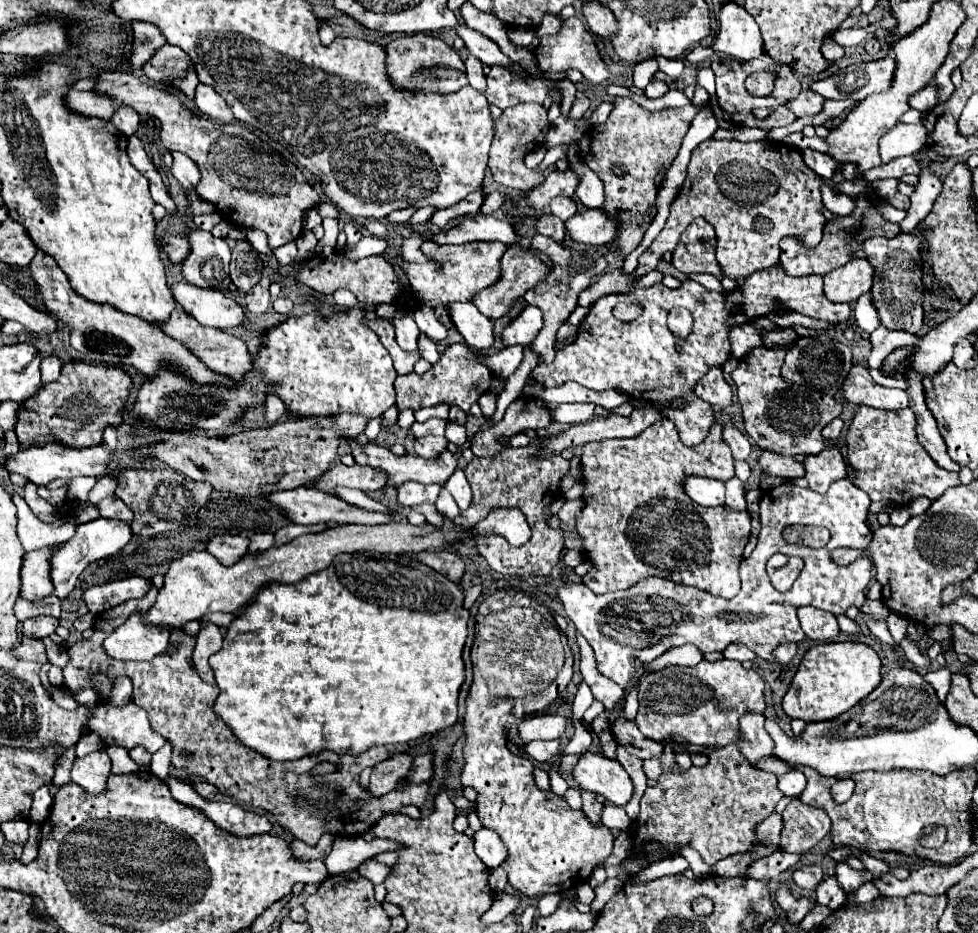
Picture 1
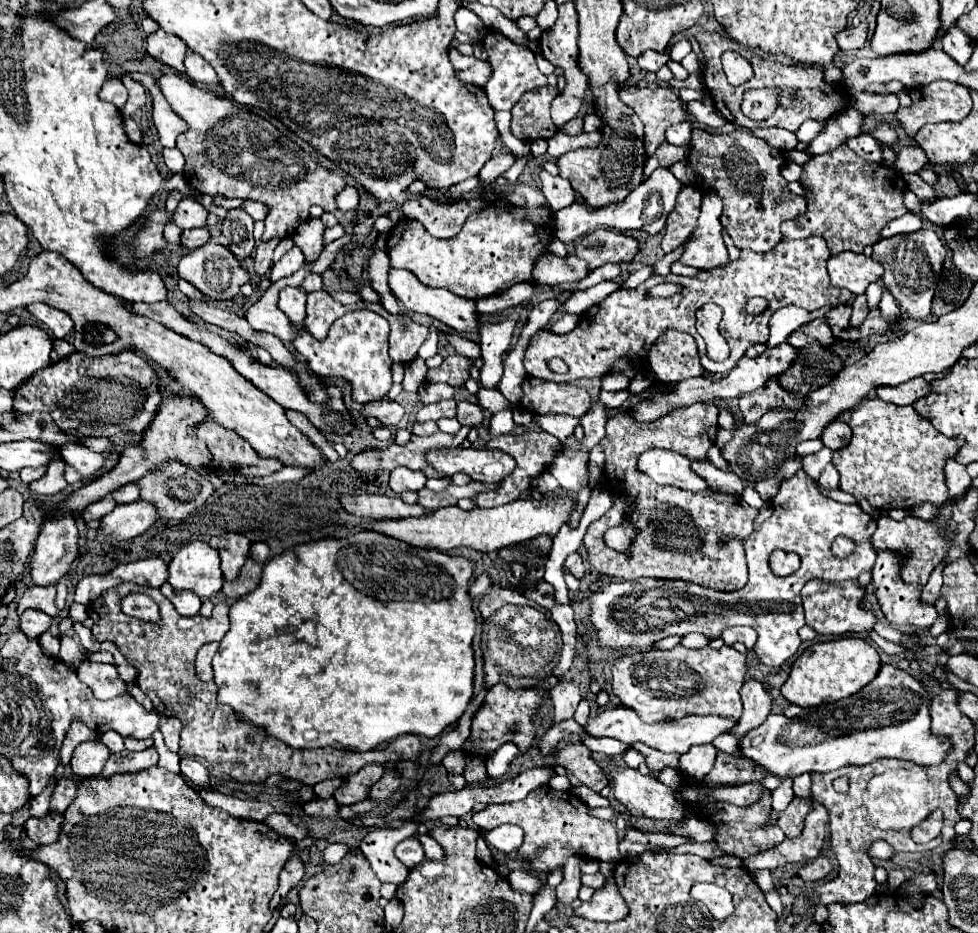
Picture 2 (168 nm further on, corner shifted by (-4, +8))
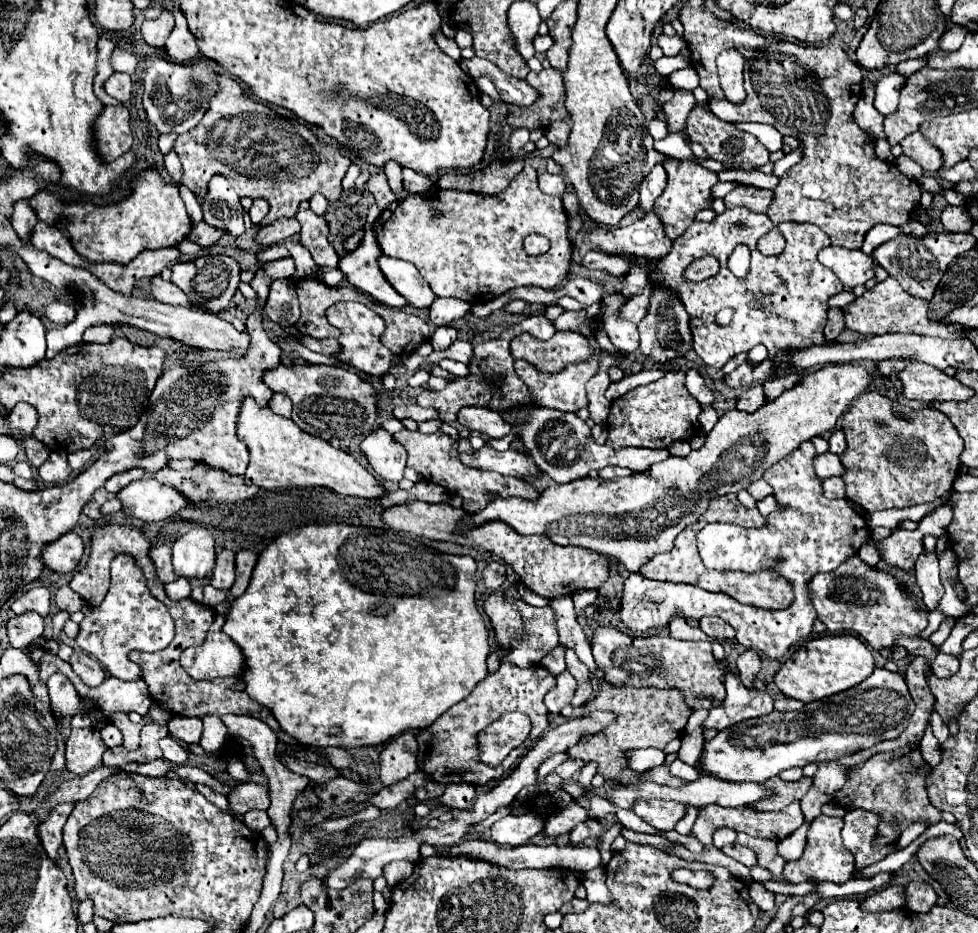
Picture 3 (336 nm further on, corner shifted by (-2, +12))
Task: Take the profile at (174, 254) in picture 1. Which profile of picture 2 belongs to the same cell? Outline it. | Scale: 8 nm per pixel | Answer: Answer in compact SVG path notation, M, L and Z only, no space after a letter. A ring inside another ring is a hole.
M193 228L193 230L183 230L181 232L181 246L189 248L189 250L195 250L203 244L207 244L211 240L211 232L209 228Z

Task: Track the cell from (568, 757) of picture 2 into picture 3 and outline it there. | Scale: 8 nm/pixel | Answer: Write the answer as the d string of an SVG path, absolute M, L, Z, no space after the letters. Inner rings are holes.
M603 682L597 698L587 702L583 714L591 710L611 710L617 714L617 722L603 732L583 738L575 748L569 748L567 754L571 760L597 762L597 774L605 780L611 780L617 770L625 768L625 752L631 748L663 748L673 738L679 738L681 730L687 724L691 710L687 708L679 690L657 690L657 688L615 688Z

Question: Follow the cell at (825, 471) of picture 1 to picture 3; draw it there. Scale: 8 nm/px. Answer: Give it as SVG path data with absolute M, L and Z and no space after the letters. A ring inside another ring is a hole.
M831 476L823 480L823 490L827 498L845 498L845 482L841 476Z

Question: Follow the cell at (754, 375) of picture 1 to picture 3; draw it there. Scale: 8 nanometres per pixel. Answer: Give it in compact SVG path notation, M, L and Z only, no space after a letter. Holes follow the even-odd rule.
M751 386L747 388L741 398L737 400L737 410L743 410L743 412L755 412L759 406L765 404L765 392L763 392L763 386Z

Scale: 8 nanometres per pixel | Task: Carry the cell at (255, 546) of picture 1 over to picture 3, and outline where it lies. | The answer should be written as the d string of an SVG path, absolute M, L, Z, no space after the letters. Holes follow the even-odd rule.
M207 584L203 588L203 604L215 608L217 604L221 604L221 602L227 600L227 594L229 594L229 590L219 590L219 588L213 588L211 584Z

